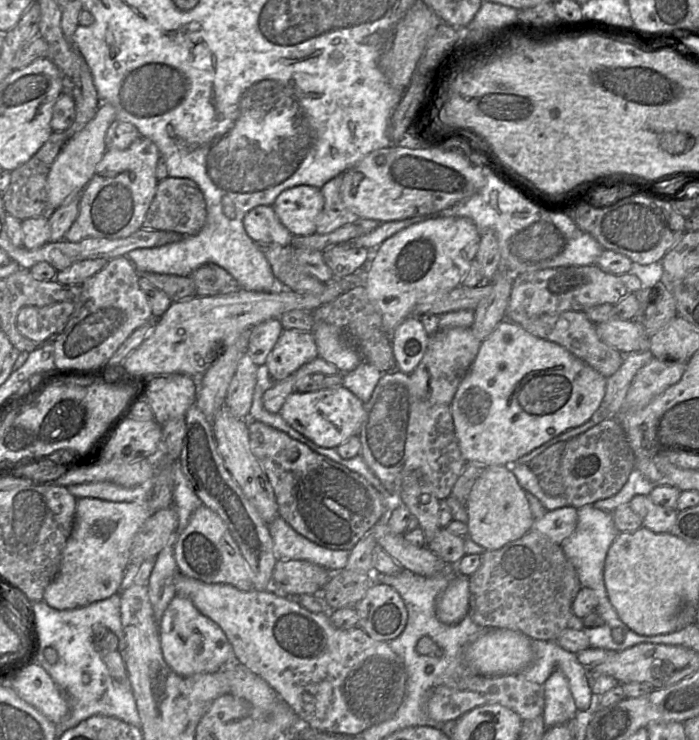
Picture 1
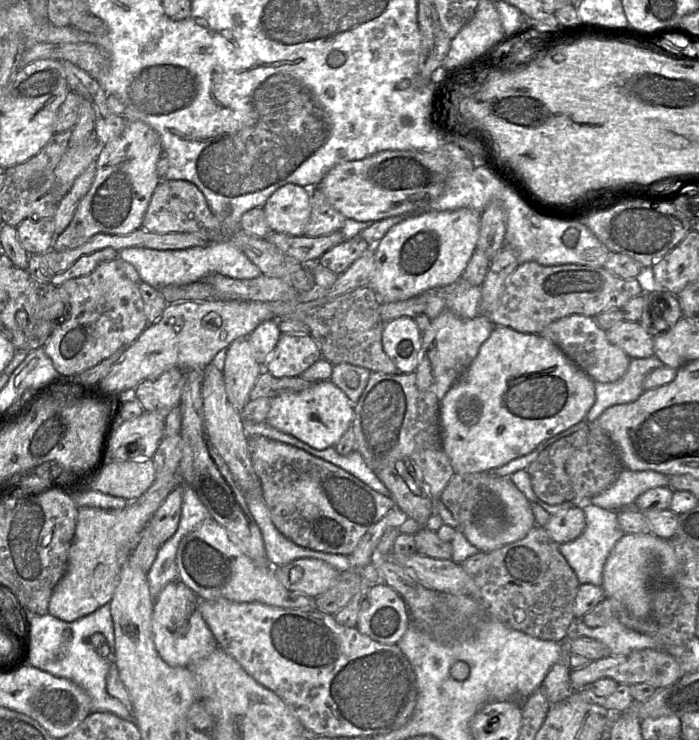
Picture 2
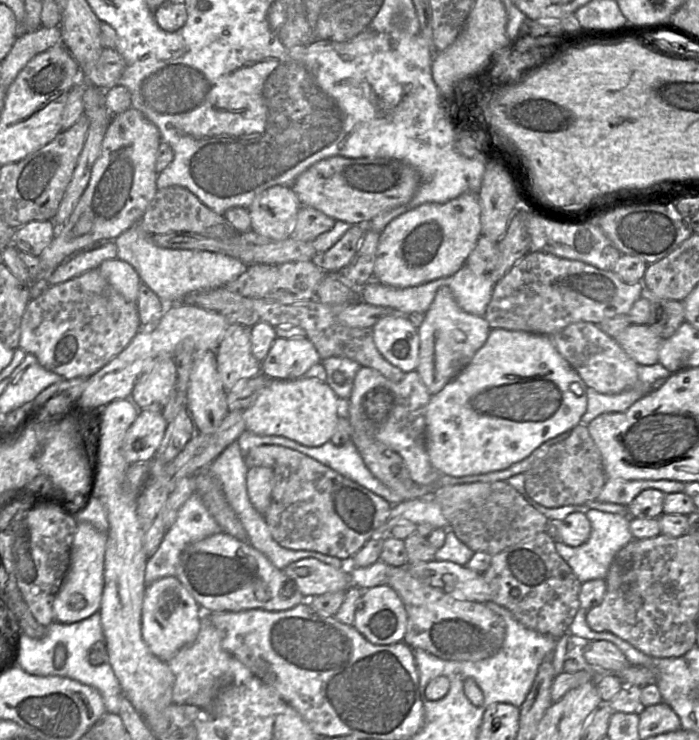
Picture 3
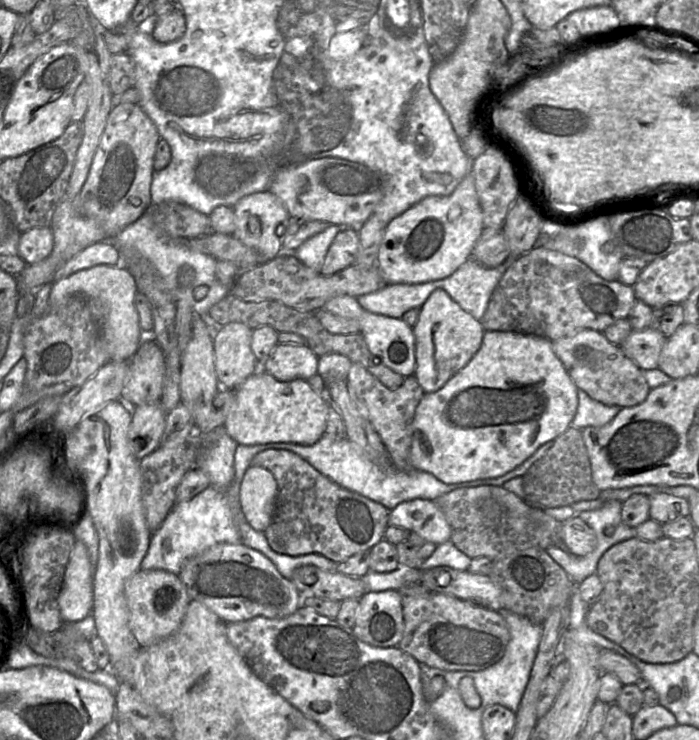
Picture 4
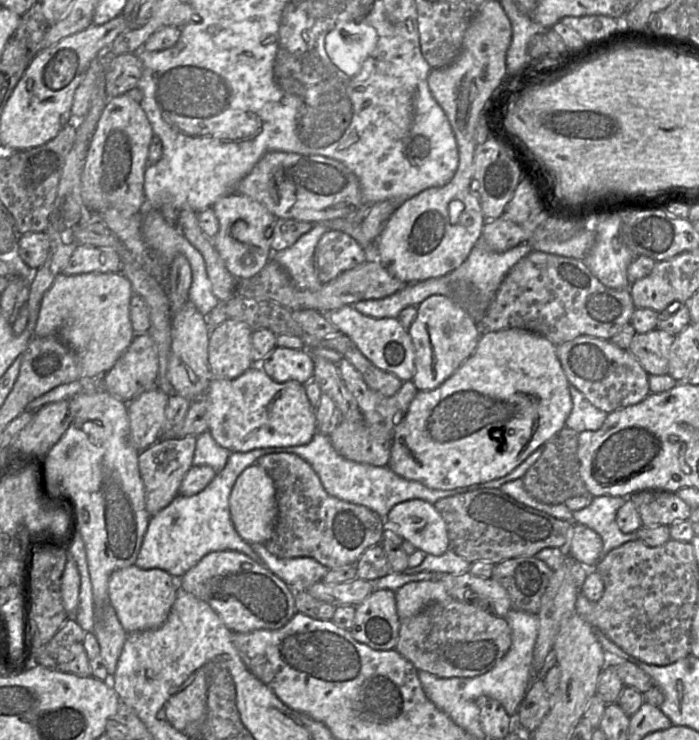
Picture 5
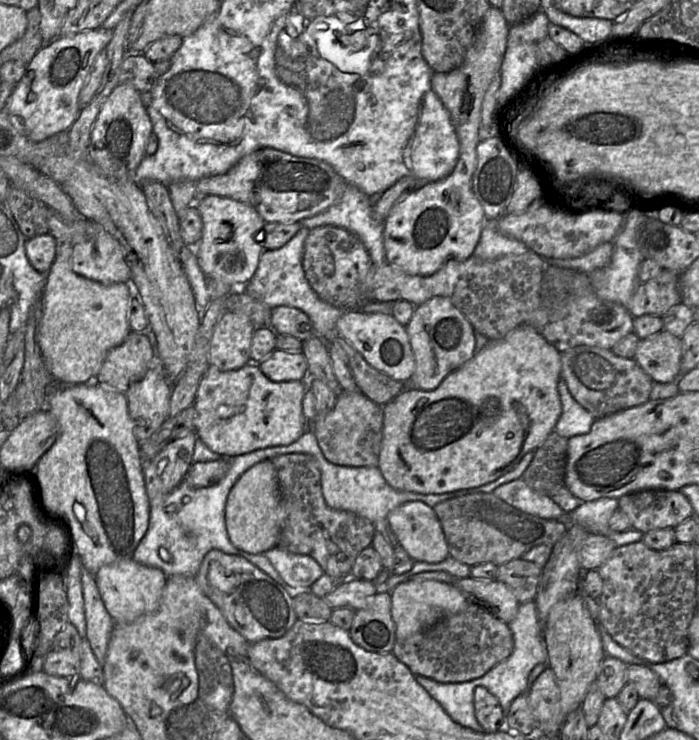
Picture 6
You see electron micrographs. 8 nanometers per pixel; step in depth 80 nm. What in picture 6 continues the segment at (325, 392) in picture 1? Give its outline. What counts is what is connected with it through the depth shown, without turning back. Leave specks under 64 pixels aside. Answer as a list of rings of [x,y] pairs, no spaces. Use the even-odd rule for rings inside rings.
[[[253,362],[233,371],[209,367],[199,383],[193,403],[197,412],[195,434],[221,458],[290,445],[309,429],[302,411],[308,380],[273,382]]]

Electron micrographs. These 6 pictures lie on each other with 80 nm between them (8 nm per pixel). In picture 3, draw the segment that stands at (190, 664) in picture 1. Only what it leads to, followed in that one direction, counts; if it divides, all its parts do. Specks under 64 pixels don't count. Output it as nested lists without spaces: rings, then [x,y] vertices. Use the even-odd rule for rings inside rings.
[[[176,576],[160,578],[145,588],[141,613],[142,638],[155,656],[168,662],[180,649],[196,639],[201,627],[202,615],[201,607]]]

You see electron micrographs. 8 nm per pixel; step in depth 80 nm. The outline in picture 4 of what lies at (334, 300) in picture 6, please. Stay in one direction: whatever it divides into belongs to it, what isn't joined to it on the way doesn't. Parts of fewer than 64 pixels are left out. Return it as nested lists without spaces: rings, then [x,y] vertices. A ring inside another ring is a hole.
[[[342,227],[323,259],[320,273],[329,276],[353,265],[358,247],[359,234],[356,229]]]

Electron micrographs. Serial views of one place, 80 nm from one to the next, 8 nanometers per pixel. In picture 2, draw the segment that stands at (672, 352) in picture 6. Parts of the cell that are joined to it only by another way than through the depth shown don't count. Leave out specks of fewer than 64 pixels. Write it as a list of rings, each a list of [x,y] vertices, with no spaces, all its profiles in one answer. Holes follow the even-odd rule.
[[[622,321],[606,331],[611,343],[631,359],[654,355],[654,337],[639,322]]]

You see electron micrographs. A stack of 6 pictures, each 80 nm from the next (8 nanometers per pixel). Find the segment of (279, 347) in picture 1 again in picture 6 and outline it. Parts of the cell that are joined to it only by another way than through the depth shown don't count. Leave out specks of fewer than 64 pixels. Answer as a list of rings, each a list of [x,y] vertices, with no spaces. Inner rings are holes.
[[[275,349],[259,364],[262,373],[273,382],[305,381],[308,365],[302,353]]]

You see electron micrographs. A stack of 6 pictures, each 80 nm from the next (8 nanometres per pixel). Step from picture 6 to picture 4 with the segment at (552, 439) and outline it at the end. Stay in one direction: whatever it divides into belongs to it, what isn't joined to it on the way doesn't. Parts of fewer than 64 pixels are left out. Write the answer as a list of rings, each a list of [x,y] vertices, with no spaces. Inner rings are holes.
[[[570,426],[554,439],[549,450],[522,476],[527,498],[546,507],[562,507],[583,500],[597,499],[601,493],[592,479],[591,463],[582,429]]]

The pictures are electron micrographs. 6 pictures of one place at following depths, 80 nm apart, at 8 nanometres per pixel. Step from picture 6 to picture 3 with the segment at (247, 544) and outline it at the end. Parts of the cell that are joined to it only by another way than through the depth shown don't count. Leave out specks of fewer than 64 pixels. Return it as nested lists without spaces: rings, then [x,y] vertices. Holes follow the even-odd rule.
[[[250,467],[246,475],[247,493],[254,508],[264,515],[271,502],[273,473],[267,467]]]

